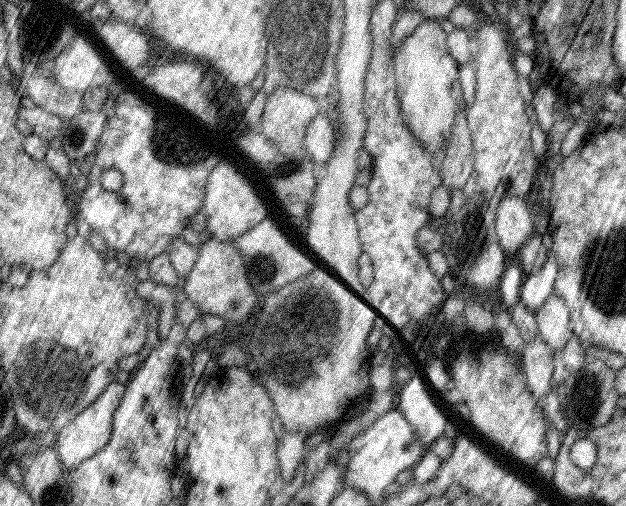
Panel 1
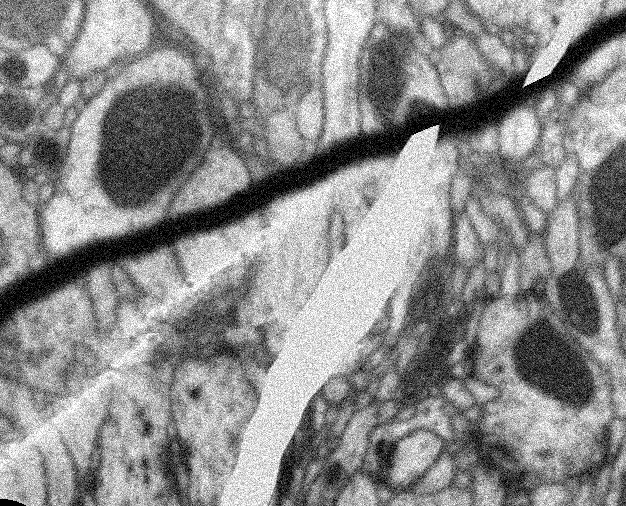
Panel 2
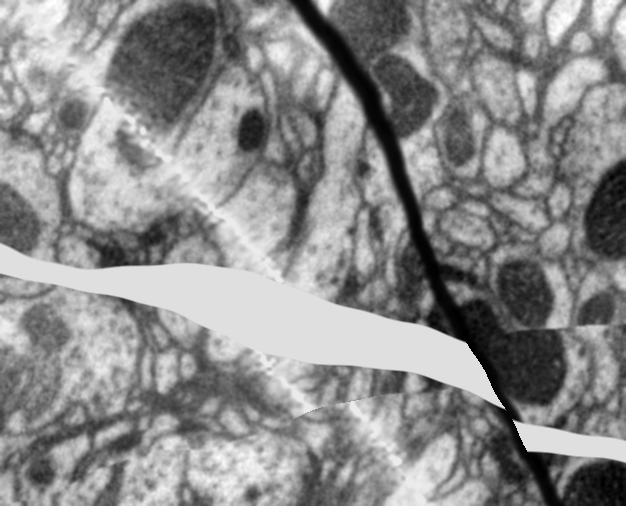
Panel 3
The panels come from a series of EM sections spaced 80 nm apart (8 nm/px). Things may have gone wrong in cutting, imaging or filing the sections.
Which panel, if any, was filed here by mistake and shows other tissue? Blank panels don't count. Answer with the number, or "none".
none

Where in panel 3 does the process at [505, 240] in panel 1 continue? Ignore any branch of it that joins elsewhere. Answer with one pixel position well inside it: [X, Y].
[505, 158]

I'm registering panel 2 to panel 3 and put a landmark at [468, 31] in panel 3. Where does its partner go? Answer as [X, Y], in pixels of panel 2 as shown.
[494, 72]

